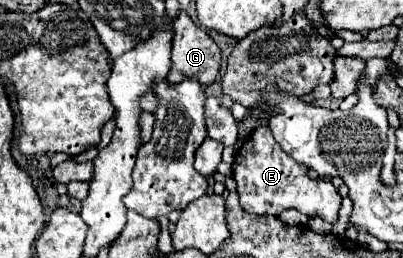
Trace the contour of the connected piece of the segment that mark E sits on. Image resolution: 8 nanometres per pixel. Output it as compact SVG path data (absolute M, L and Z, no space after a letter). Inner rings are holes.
M265 126L255 128L255 132L239 148L233 164L233 178L237 182L237 192L245 212L279 216L287 208L297 208L309 218L319 216L329 224L339 220L341 194L333 182L311 180L307 176L307 168L289 158L287 152L281 152L281 146L273 140L273 134Z

